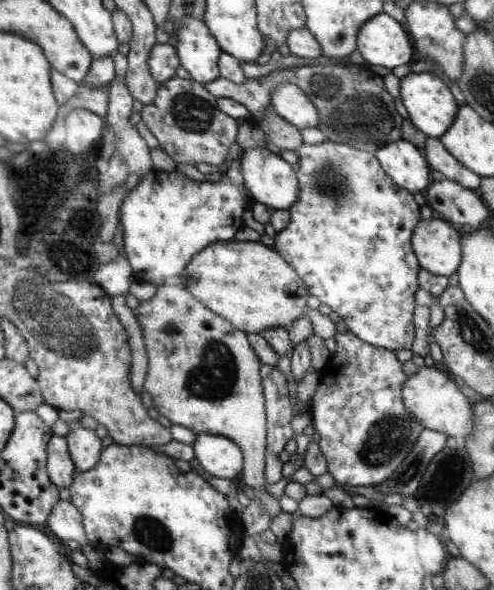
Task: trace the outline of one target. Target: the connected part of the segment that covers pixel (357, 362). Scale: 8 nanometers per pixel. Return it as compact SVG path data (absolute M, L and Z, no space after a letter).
M349 331L337 332L334 339L337 350L320 372L320 385L313 392L309 413L315 422L315 431L320 434L320 451L327 461L328 473L335 482L341 486L373 487L391 478L426 428L403 406L401 389L408 377L395 352L365 344Z

